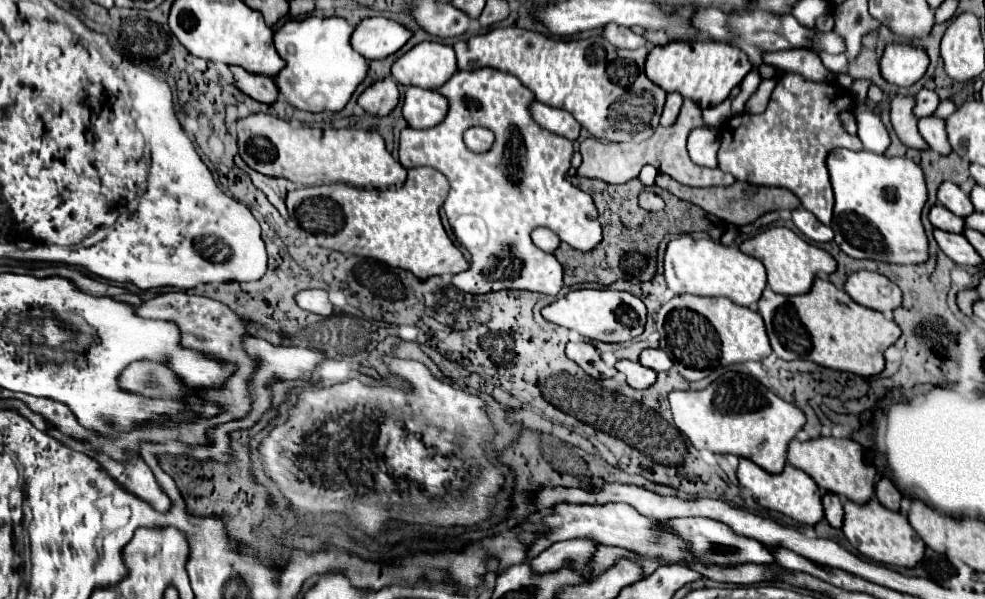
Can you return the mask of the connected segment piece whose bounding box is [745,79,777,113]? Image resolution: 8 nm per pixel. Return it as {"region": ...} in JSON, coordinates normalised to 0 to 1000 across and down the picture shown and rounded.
{"region":[[[775,132],[771,149],[756,172],[756,185],[758,189],[773,189],[779,179],[779,172],[781,172],[781,162],[783,162],[783,155],[787,149],[787,139],[789,139],[787,132]]]}

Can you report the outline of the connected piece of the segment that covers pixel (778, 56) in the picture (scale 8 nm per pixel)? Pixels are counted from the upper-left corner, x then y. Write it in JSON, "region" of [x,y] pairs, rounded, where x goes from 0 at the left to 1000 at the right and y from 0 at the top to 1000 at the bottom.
{"region":[[[795,82],[789,88],[775,88],[775,105],[785,109],[787,115],[811,122],[823,135],[848,135],[848,125],[838,115],[831,92],[823,82]]]}

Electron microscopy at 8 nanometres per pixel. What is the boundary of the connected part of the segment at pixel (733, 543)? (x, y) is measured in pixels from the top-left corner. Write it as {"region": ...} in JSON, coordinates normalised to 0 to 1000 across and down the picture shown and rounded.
{"region":[[[702,863],[702,866],[687,866],[687,870],[667,870],[667,876],[679,876],[679,883],[687,883],[699,910],[704,910],[704,930],[712,930],[712,937],[720,937],[720,943],[750,943],[752,937],[764,937],[764,940],[785,940],[785,930],[777,910],[773,910],[766,900],[754,896],[744,890],[738,876],[714,866],[714,863]]]}

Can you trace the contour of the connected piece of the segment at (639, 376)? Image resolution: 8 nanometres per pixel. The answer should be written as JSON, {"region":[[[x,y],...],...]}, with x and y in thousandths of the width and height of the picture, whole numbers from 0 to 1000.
{"region":[[[626,603],[624,616],[628,623],[632,623],[637,629],[637,639],[643,646],[643,649],[657,649],[665,639],[665,619],[661,619],[659,613],[653,613],[651,606],[643,606],[643,603]]]}

